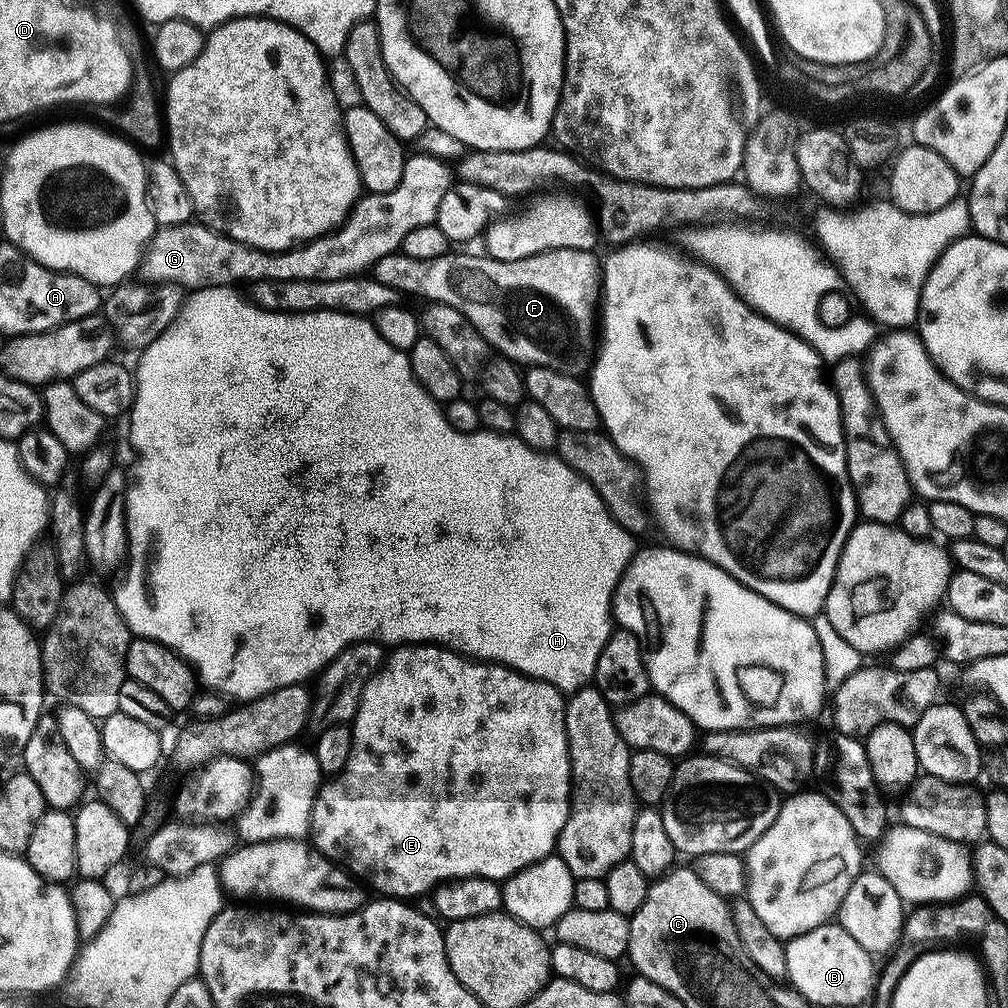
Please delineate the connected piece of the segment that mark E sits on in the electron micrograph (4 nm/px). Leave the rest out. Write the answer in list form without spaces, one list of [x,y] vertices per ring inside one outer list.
[[[438,644],[393,647],[379,670],[368,679],[360,695],[356,716],[350,722],[352,749],[344,771],[329,779],[328,785],[325,783],[311,801],[311,843],[327,860],[343,862],[353,877],[359,878],[369,889],[377,888],[380,891],[377,893],[384,898],[412,898],[408,896],[420,896],[423,892],[425,895],[431,893],[437,884],[461,876],[485,876],[503,882],[526,866],[544,860],[553,855],[570,803],[568,739],[564,729],[565,703],[565,697],[554,685],[523,676],[521,672],[502,664],[477,662]]]

